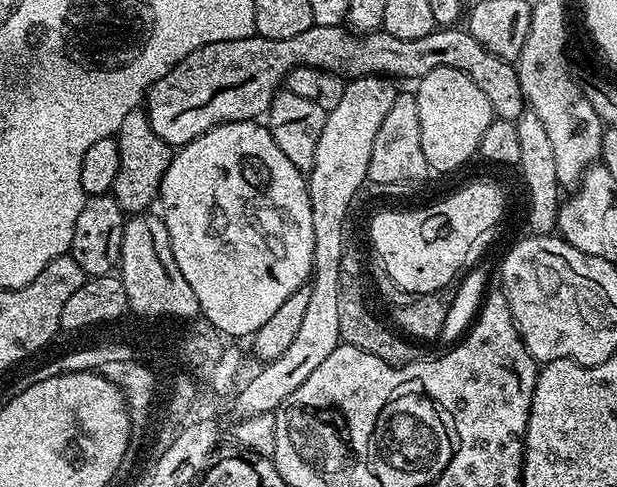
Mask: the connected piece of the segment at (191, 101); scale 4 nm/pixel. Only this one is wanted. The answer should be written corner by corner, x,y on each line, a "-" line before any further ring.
344,25
312,26
307,28
307,32
299,32
299,36
287,36
287,40
250,36
212,42
191,52
182,62
175,64
171,72
167,72
167,76
163,76
150,88
147,95
149,123
155,136
159,136
159,140
163,140
170,148
180,148
224,122
252,122
260,119
268,111
274,94
282,89
287,72
291,72
291,68
296,66
314,66
330,75
342,74
342,79
345,80
370,76
420,80
427,77
435,68
455,68
471,80
475,80
475,84
479,84
496,117
516,120
523,113
523,95
516,65
504,62
499,56
487,52
487,48
483,48
483,44
475,40
475,36
468,28
457,29
456,25
452,25
432,30
419,40
399,40
399,36
391,36
383,28
357,33

